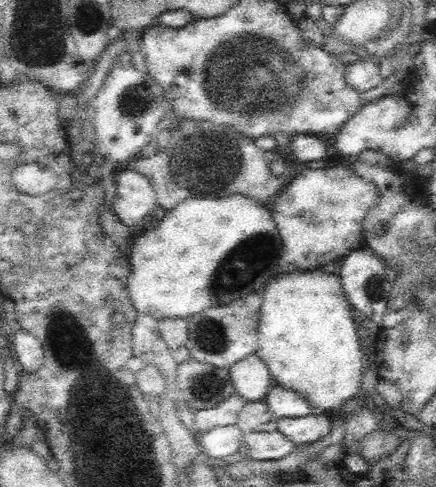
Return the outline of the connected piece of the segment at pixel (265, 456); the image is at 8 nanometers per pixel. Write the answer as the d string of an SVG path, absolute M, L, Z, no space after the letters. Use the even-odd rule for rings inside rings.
M252 432L244 437L246 456L254 460L280 460L296 446L280 432Z

